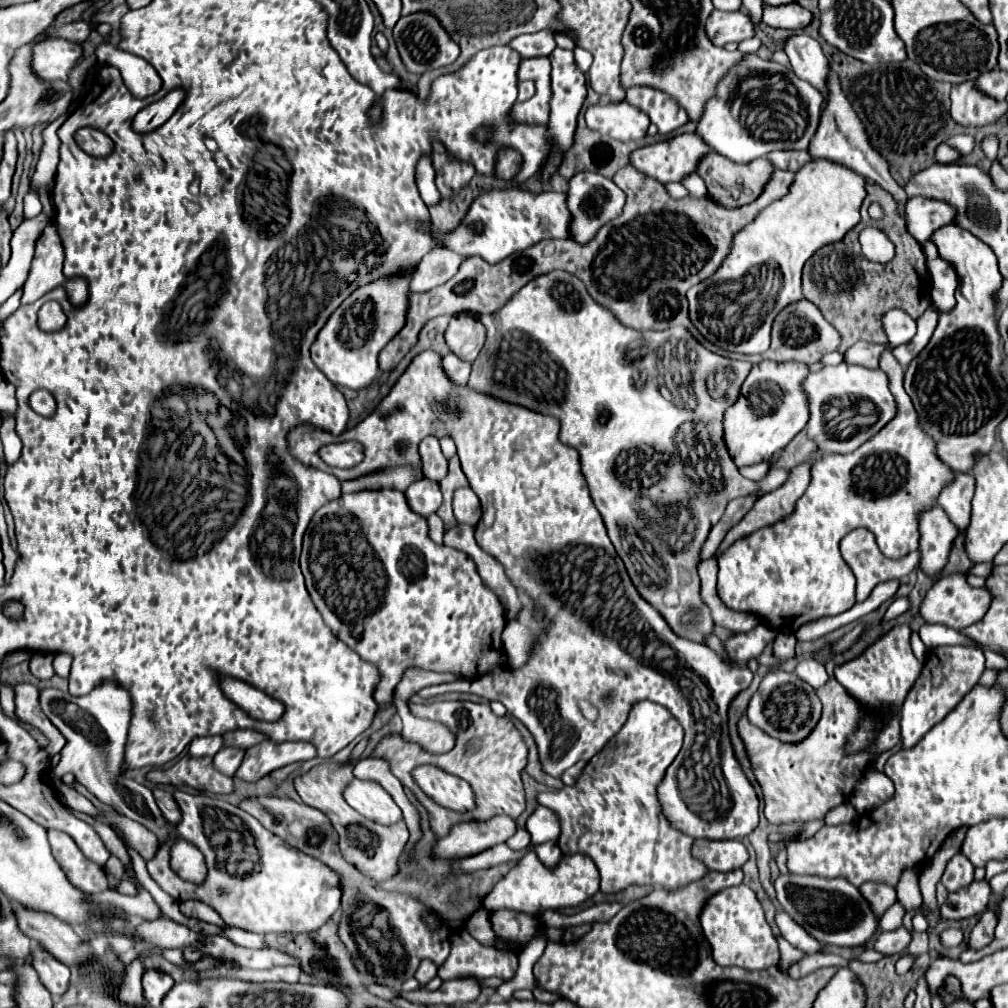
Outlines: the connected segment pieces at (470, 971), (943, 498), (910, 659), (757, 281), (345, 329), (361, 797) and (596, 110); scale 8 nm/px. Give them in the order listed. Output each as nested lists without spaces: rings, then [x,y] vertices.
[[[460,931],[452,937],[452,951],[444,961],[444,967],[438,967],[438,977],[442,981],[474,975],[474,977],[500,977],[504,981],[512,979],[518,969],[518,955],[508,955],[508,951],[494,951],[490,947],[482,947],[468,931]]]
[[[956,473],[954,483],[942,489],[938,497],[938,505],[944,509],[948,519],[958,527],[960,535],[964,535],[970,523],[970,501],[974,495],[974,479],[970,473]]]
[[[898,625],[882,635],[874,645],[870,645],[860,657],[836,667],[834,675],[838,683],[860,703],[860,707],[870,713],[874,719],[894,717],[900,713],[900,707],[916,683],[922,663],[914,657],[910,647],[912,629],[908,625]]]
[[[812,159],[810,163],[806,163],[796,173],[796,181],[790,187],[790,193],[762,209],[748,227],[736,233],[732,251],[722,267],[710,279],[694,285],[688,291],[686,297],[690,303],[690,319],[698,327],[698,331],[716,347],[722,347],[726,351],[764,353],[770,347],[770,329],[774,317],[786,305],[796,303],[802,297],[800,277],[806,259],[810,259],[810,255],[814,255],[820,247],[840,241],[852,227],[856,227],[856,223],[860,223],[860,207],[864,199],[866,179],[862,175],[828,159]]]
[[[416,269],[408,271],[408,275],[376,279],[376,283],[358,287],[354,295],[350,295],[330,315],[312,345],[312,361],[334,385],[364,389],[376,379],[380,351],[396,333],[400,333],[406,323],[406,313],[410,307],[410,281],[414,271]]]
[[[352,779],[344,791],[344,797],[346,803],[352,805],[358,813],[380,825],[392,825],[400,821],[400,807],[376,781]]]
[[[626,99],[620,103],[592,105],[586,109],[586,123],[600,133],[612,133],[618,141],[636,141],[646,135],[650,119]]]

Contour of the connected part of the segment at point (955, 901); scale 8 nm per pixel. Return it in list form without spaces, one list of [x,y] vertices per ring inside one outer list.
[[[988,879],[972,881],[968,887],[956,893],[950,893],[946,903],[940,907],[940,913],[946,919],[966,919],[970,915],[978,915],[986,909],[990,895],[992,895],[992,889]]]

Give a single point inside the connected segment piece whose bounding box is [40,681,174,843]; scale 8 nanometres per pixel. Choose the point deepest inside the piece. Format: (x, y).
(95, 726)

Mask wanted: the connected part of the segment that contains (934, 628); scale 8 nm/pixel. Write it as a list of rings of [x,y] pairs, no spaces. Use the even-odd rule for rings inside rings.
[[[924,623],[918,631],[920,639],[924,641],[924,645],[928,649],[936,649],[942,645],[972,645],[972,639],[968,639],[966,635],[946,627],[946,625],[932,625],[932,623]]]

